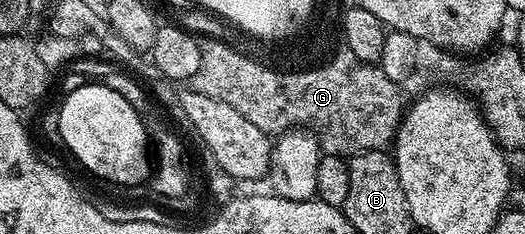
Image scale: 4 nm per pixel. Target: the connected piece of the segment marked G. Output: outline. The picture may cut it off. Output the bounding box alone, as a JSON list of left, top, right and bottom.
[191,40,407,158]

